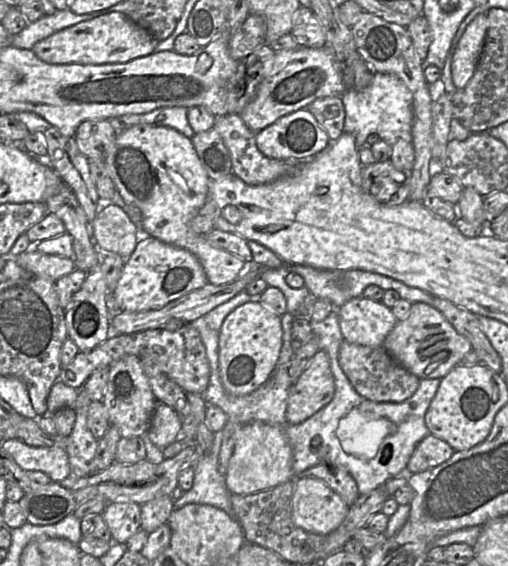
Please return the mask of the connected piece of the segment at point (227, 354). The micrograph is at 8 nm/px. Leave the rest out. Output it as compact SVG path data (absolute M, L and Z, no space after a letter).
M257 298L236 307L224 319L219 333L219 372L225 390L236 396L258 389L273 373L282 347L281 316Z

